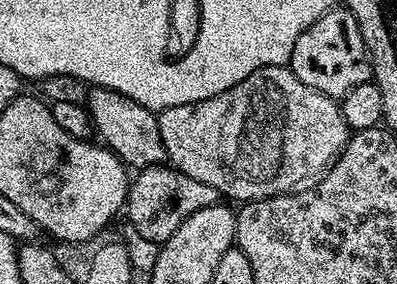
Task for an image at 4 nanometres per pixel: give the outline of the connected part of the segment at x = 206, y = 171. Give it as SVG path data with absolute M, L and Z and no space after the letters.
M288 66L259 68L238 82L238 86L230 86L230 90L214 98L186 106L170 106L159 113L158 130L162 134L164 155L171 167L182 174L190 174L190 178L198 178L198 182L206 182L206 186L214 186L221 197L235 202L283 196L299 189L331 165L348 145L350 135L339 103L333 97L310 90L310 86L298 82Z

